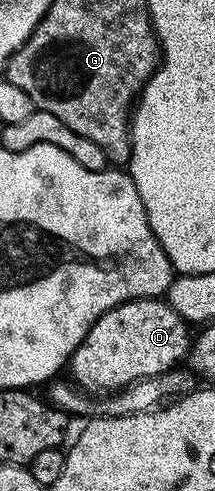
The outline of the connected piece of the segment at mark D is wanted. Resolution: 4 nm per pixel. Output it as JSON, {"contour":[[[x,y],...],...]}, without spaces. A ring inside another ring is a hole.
{"contour":[[[142,297],[127,301],[102,315],[82,339],[70,362],[71,380],[85,394],[108,395],[150,375],[167,373],[187,358],[189,322],[168,306],[167,300]]]}

